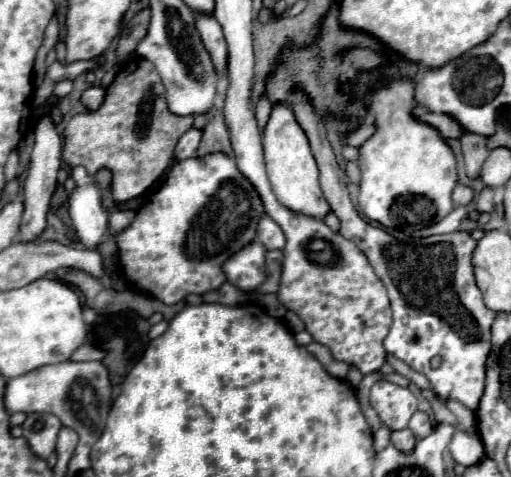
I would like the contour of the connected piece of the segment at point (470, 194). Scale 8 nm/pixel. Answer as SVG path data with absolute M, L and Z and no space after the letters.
M458 185L452 193L454 205L468 205L472 199L474 199L474 189L466 187L466 185Z

